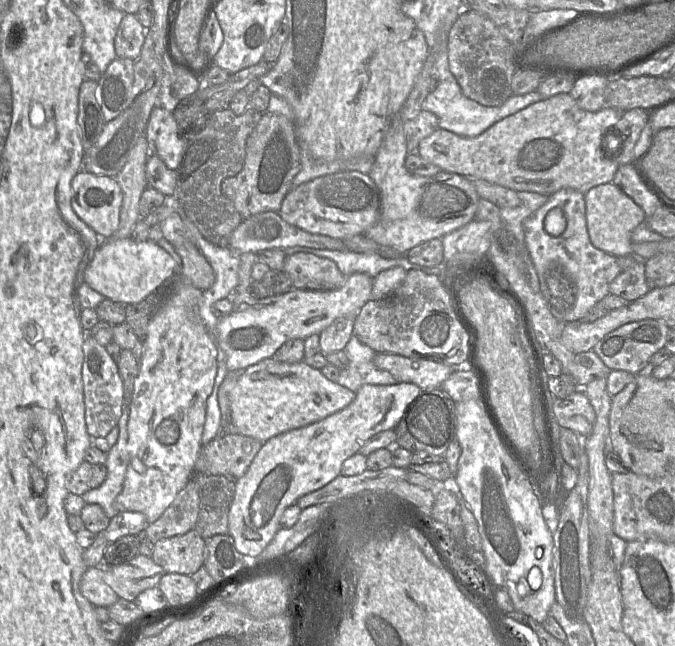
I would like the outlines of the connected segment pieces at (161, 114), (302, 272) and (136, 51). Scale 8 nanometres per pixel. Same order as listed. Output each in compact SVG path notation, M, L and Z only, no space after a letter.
M155 106L146 127L150 155L159 157L171 170L176 170L182 159L184 140L178 134L173 114Z
M308 252L287 256L283 271L290 276L293 287L300 290L335 290L346 281L346 276L334 261Z
M125 14L114 39L117 57L137 60L141 54L145 35L146 29L136 14Z

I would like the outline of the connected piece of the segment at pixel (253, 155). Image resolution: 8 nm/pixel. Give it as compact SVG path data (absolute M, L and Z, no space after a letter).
M267 111L247 138L243 169L222 182L222 193L234 204L243 219L263 212L278 212L300 169L295 123L280 113Z

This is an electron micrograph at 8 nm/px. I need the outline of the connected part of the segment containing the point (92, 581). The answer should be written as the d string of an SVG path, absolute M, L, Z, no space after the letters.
M88 567L80 581L82 595L94 607L109 607L119 596L112 589L112 575L95 567Z

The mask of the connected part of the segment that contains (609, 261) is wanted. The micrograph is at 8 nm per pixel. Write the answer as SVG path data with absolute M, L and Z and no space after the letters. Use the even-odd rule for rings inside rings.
M563 188L549 195L547 202L524 221L525 246L536 269L540 291L552 315L561 322L581 320L587 312L610 294L610 283L621 273L617 257L596 248L589 238L584 194L571 188ZM553 208L559 208L566 219L565 230L558 236L545 231L544 219Z

